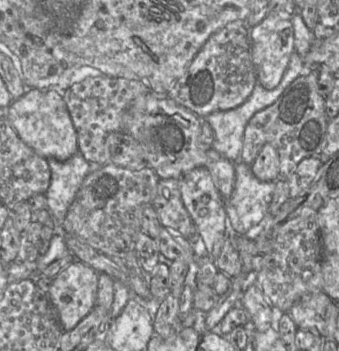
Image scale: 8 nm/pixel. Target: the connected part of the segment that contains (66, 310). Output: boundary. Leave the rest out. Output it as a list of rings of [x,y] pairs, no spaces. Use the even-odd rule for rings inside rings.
[[[74,260],[53,278],[47,295],[64,331],[73,329],[96,305],[98,274]]]

